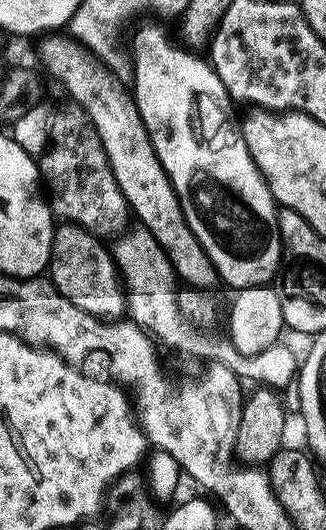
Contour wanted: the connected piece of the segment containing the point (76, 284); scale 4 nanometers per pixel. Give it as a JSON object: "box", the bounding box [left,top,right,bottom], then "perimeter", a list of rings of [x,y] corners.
{"box":[49,223,124,317],"perimeter":[[[62,223],[54,230],[54,242],[50,248],[49,280],[76,308],[98,317],[114,317],[124,309],[124,291],[120,286],[120,274],[109,248],[106,249],[93,233],[79,225]]]}

